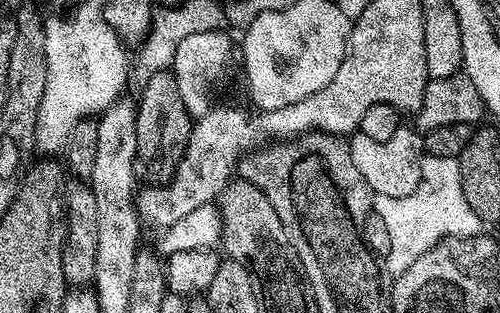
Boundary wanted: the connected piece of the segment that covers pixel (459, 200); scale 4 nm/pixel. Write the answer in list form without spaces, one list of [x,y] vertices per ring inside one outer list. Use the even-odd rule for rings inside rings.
[[[428,154],[422,156],[419,186],[415,186],[407,198],[374,195],[373,211],[383,218],[383,226],[387,226],[389,255],[384,257],[383,268],[393,278],[402,276],[440,240],[446,240],[448,236],[480,236],[483,232],[481,219],[471,210],[463,194],[458,158],[439,158]]]

